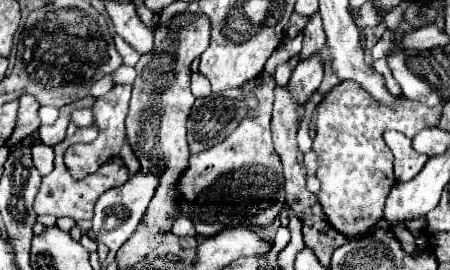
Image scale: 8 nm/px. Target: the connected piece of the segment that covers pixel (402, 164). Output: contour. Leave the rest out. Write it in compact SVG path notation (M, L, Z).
M386 131L384 141L393 153L394 175L398 181L410 181L414 175L418 175L422 171L428 157L416 153L412 147L412 141L404 133Z

